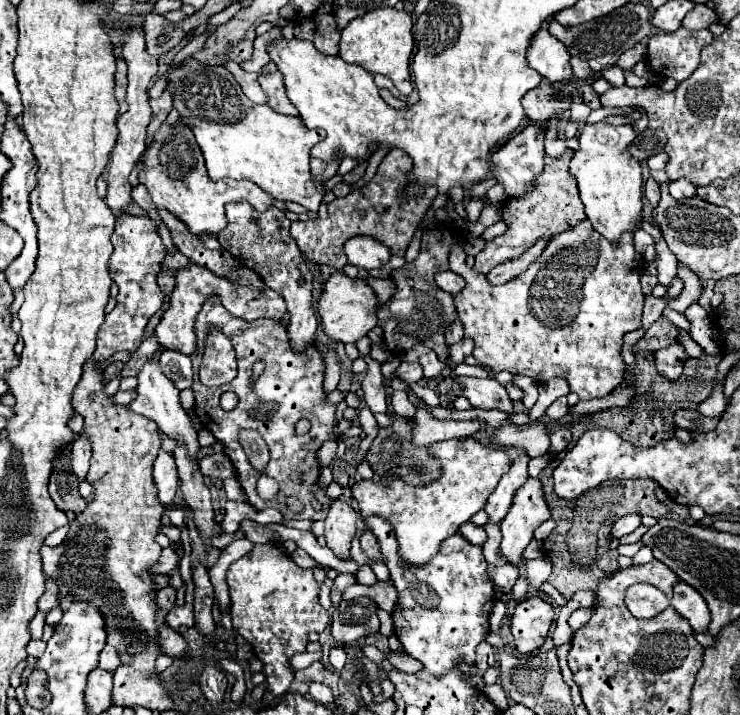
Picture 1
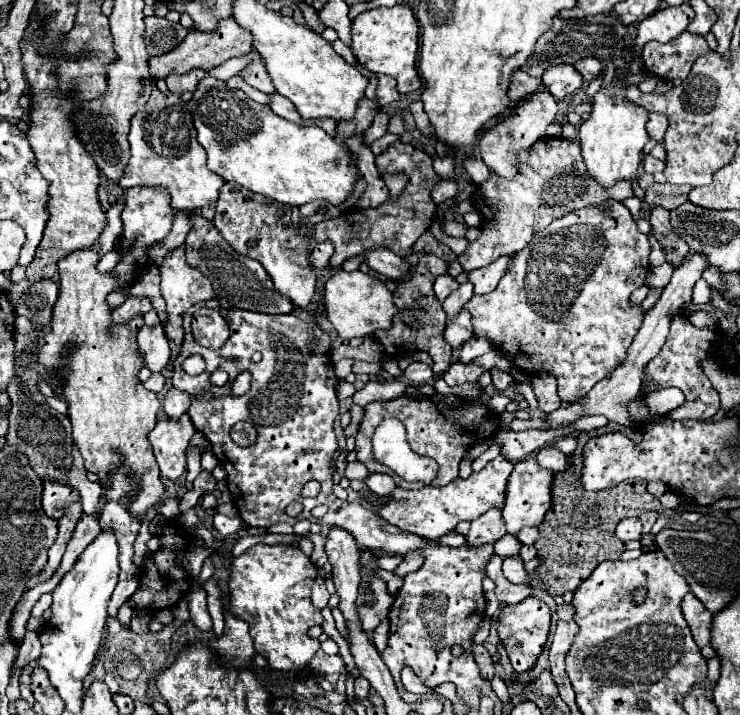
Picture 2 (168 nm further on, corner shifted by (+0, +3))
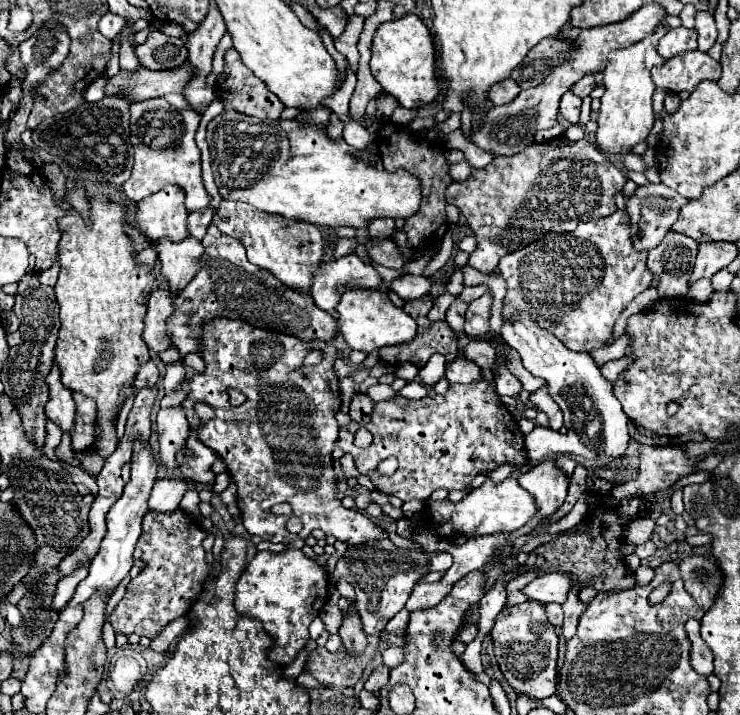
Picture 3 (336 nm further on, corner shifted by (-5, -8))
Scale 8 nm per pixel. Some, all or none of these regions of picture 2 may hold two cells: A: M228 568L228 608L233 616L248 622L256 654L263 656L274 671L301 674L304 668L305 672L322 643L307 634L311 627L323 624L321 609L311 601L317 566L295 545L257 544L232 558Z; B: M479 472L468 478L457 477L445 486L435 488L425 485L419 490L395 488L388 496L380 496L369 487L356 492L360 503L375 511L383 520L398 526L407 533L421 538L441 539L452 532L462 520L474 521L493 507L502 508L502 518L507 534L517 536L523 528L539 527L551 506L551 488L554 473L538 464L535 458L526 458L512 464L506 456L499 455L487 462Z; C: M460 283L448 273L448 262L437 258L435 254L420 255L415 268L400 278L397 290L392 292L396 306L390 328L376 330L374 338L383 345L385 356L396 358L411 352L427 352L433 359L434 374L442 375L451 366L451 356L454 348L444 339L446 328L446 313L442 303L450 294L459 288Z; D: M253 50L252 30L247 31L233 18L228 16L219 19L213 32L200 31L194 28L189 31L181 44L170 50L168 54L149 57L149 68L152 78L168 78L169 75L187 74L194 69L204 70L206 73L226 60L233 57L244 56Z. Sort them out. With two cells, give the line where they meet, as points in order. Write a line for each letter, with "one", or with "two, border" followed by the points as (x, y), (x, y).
A: one
B: two, border (513, 464), (506, 483), (502, 507)
C: two, border (448, 273), (441, 274), (433, 282), (433, 293), (442, 302)
D: one

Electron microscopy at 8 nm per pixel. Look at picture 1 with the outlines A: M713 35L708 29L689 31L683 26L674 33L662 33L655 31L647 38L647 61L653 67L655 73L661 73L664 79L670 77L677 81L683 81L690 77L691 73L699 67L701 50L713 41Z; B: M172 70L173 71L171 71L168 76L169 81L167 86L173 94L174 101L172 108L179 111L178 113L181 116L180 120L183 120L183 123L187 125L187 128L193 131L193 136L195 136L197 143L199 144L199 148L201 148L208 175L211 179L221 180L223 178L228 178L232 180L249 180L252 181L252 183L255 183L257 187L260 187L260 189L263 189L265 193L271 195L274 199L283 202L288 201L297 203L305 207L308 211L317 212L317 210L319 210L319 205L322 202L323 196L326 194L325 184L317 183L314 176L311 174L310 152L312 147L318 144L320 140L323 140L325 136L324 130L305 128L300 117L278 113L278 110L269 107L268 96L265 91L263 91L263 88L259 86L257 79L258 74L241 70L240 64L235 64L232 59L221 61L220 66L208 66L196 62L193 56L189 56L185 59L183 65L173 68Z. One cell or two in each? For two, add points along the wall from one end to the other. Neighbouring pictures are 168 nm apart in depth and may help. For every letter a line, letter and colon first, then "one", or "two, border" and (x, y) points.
A: one
B: two, border (221, 65), (230, 72), (247, 97), (257, 104), (267, 104)

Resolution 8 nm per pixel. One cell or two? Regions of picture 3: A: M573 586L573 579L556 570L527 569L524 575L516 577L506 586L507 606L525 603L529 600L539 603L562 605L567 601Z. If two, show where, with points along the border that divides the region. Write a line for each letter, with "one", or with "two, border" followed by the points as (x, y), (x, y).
A: two, border (546, 570), (534, 578), (522, 590), (529, 599)

